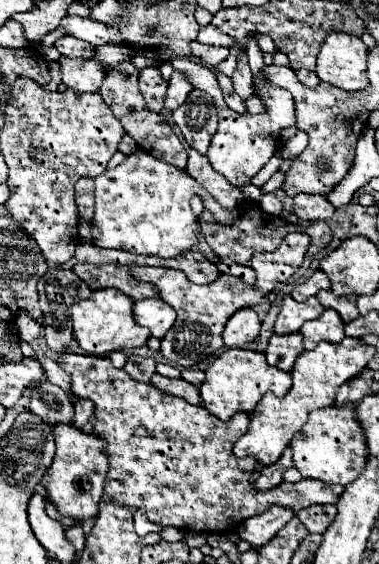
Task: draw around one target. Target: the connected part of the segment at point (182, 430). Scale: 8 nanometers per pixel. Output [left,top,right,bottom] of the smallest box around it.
[60,354,344,532]

